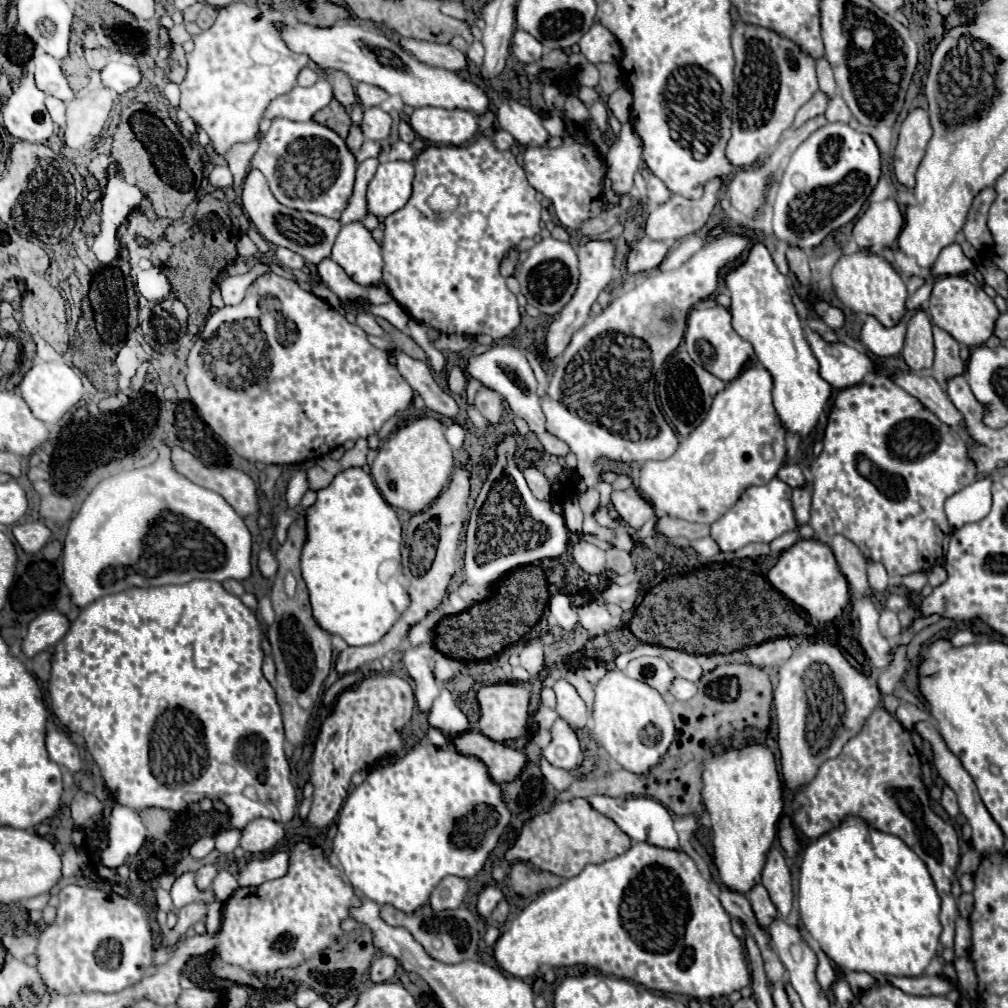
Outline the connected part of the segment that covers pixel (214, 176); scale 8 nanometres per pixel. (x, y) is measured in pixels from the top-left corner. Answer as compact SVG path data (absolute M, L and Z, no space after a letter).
M226 165L224 167L214 167L210 171L210 183L216 189L228 189L228 187L232 187L232 173L230 173L230 169Z

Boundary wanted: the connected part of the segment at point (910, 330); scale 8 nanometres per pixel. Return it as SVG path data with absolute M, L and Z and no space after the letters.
M918 311L906 325L902 357L910 367L910 371L922 371L932 367L932 359L934 359L932 323L924 311Z

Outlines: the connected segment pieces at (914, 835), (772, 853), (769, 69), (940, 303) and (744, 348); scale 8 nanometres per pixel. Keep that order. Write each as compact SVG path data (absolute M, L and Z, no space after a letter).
M882 705L864 721L862 731L854 735L834 759L828 759L806 787L792 801L794 825L810 841L840 827L846 817L860 817L872 829L900 837L928 867L934 887L942 899L942 935L944 947L954 947L954 921L958 917L956 899L950 893L950 877L954 877L960 861L958 837L952 825L944 823L928 803L928 789L922 783L920 757L910 733Z
M772 845L766 855L766 865L762 869L762 885L766 887L778 913L786 917L792 911L792 875L782 851L776 845Z
M738 21L732 31L732 49L736 57L736 93L732 109L732 137L726 147L726 155L736 167L748 167L780 141L782 133L792 125L796 111L818 91L818 81L814 59L800 51L800 47L790 39L764 27Z
M946 275L934 283L934 289L928 301L928 313L940 329L948 331L958 343L968 347L984 345L986 339L994 333L994 323L1000 315L992 297L988 297L982 291L982 287L972 285L962 275Z
M722 305L694 307L688 315L688 327L684 333L684 343L686 343L686 351L692 357L692 361L722 381L736 379L748 365L756 363L752 345L732 329L730 311L724 309Z

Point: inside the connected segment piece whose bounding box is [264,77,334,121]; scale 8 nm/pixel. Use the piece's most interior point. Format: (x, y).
(301, 103)

